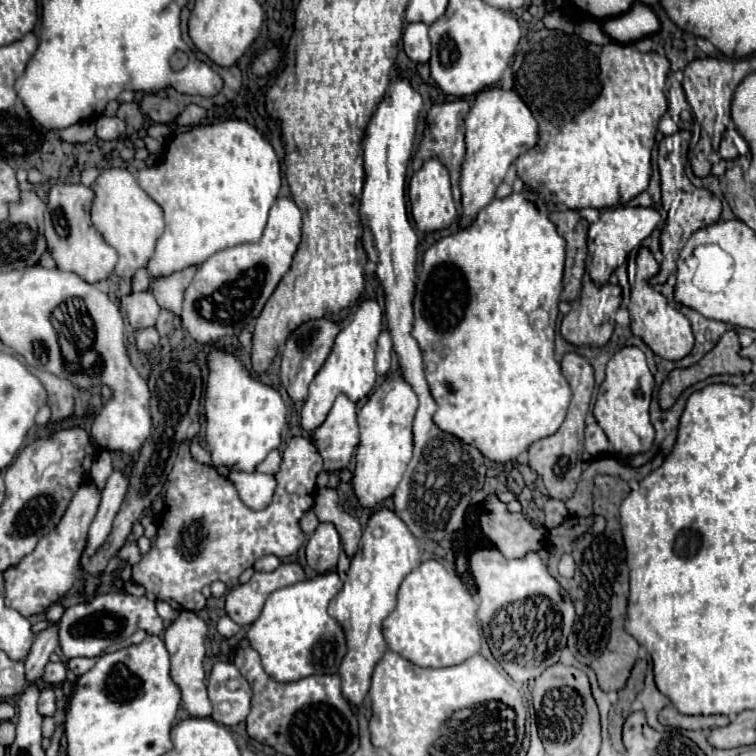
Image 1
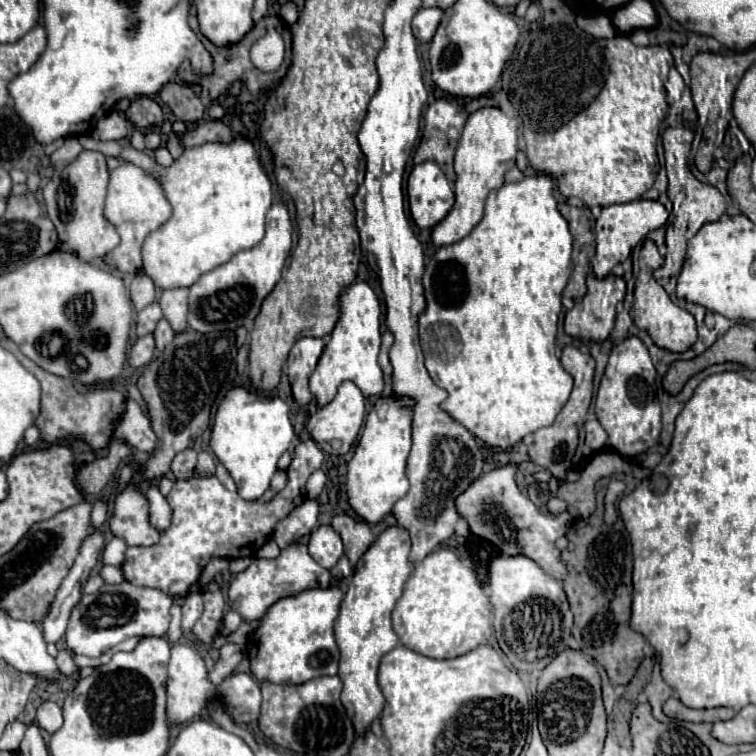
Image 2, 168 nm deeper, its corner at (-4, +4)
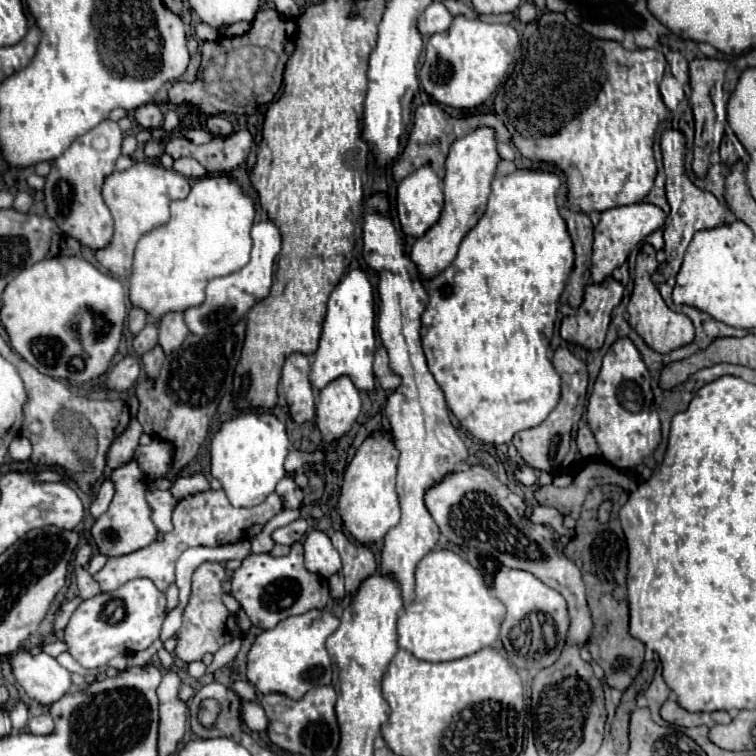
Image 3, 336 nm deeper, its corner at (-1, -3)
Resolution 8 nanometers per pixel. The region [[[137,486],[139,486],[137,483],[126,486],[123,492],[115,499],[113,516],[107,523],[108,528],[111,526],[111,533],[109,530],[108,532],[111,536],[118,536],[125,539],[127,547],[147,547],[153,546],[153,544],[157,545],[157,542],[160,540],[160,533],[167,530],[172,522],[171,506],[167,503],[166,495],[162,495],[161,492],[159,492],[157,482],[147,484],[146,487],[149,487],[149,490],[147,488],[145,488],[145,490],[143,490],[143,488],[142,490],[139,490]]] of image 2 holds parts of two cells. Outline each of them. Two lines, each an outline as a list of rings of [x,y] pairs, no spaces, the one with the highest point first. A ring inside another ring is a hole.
[[[157,482],[147,484],[146,487],[149,487],[149,490],[145,488],[145,495],[148,500],[149,522],[152,528],[163,533],[172,522],[171,506],[167,503],[166,495],[162,495],[159,492]]]
[[[137,483],[126,486],[123,492],[121,492],[121,494],[115,499],[115,508],[112,514],[113,516],[107,523],[108,528],[111,526],[111,533],[109,530],[108,532],[111,536],[118,536],[125,539],[127,547],[147,547],[153,546],[153,544],[157,545],[157,542],[160,540],[160,532],[151,527],[149,522],[148,500],[145,495],[145,490],[143,490],[143,488],[142,490],[139,490],[137,486],[139,486]]]

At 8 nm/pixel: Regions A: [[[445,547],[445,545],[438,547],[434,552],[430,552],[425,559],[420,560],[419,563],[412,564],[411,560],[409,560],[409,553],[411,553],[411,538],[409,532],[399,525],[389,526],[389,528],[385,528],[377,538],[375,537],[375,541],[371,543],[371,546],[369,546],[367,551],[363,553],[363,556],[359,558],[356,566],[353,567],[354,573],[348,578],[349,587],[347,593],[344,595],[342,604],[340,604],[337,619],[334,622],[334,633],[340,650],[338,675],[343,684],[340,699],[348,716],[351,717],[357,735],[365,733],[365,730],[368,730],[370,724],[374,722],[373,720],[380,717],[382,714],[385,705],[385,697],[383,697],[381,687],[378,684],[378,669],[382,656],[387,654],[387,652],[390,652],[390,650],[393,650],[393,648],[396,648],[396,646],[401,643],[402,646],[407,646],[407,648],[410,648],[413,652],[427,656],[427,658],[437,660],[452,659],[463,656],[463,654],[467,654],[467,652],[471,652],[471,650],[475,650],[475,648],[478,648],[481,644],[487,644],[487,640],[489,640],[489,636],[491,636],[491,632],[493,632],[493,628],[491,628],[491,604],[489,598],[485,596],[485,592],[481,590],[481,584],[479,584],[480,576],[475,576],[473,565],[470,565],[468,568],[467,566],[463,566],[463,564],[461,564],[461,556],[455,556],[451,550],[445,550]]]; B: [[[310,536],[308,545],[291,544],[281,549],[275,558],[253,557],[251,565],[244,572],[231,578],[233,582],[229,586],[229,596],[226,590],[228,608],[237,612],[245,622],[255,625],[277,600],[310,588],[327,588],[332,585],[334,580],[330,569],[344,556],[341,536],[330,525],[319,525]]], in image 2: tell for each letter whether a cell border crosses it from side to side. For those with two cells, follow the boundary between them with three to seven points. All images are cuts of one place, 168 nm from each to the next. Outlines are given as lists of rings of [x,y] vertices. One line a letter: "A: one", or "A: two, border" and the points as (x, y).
A: two, border (413, 564), (402, 585), (401, 595), (390, 613), (391, 627), (400, 642)
B: two, border (308, 545), (307, 551), (310, 557), (316, 563), (329, 570)

